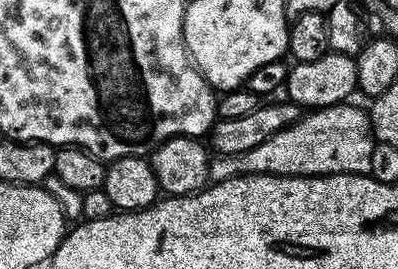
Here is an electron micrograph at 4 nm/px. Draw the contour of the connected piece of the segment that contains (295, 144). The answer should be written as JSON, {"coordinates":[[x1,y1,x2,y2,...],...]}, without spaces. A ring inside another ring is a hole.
{"coordinates":[[347,101,311,110,288,129,264,141,264,145,256,145,256,149,243,155,215,158,213,170,223,179,247,172,274,175,370,175,374,167,376,140,370,130,369,114,352,104]]}

